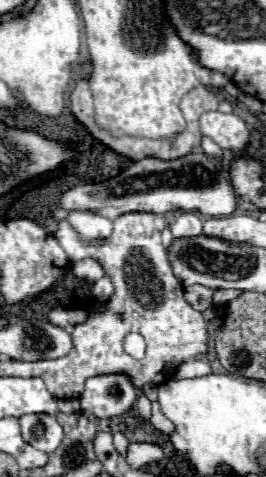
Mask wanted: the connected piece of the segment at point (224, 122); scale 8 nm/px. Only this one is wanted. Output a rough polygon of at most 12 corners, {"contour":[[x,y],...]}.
{"contour":[[205,112],[201,134],[233,154],[249,146],[235,114]]}

